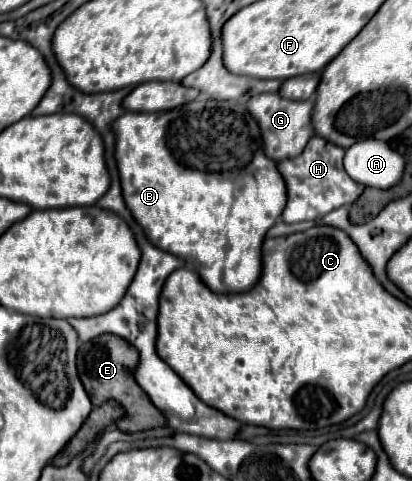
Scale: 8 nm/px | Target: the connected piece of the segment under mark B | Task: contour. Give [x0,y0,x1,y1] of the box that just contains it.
[114,100,286,294]

